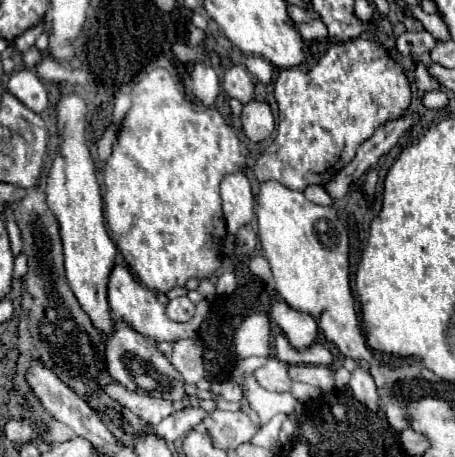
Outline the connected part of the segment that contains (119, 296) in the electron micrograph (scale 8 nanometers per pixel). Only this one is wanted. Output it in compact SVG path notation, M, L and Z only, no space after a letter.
M114 264L110 278L108 278L108 306L114 314L114 318L120 318L124 322L128 322L136 332L140 332L142 336L150 338L150 340L180 340L180 338L194 338L200 324L208 318L208 302L198 302L196 304L196 316L190 322L172 322L168 320L168 316L164 314L164 306L156 300L156 292L146 288L144 284L140 284L126 266L122 264Z

